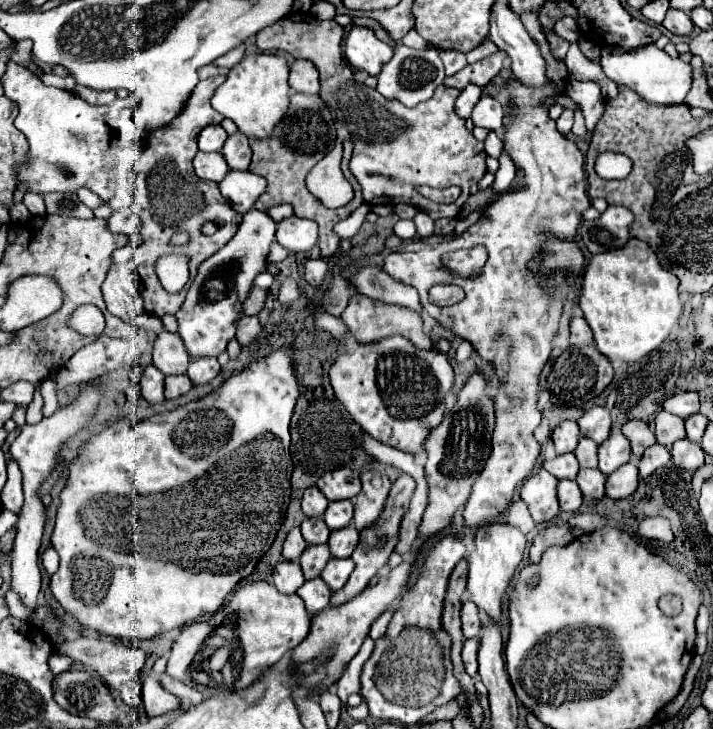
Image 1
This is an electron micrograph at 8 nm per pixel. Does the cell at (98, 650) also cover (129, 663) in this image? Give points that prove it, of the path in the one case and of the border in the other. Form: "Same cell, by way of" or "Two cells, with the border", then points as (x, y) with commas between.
Same cell, by way of (111, 651)

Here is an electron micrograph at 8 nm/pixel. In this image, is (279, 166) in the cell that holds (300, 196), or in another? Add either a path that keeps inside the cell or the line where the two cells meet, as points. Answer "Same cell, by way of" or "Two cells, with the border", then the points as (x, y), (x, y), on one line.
Same cell, by way of (295, 180)

